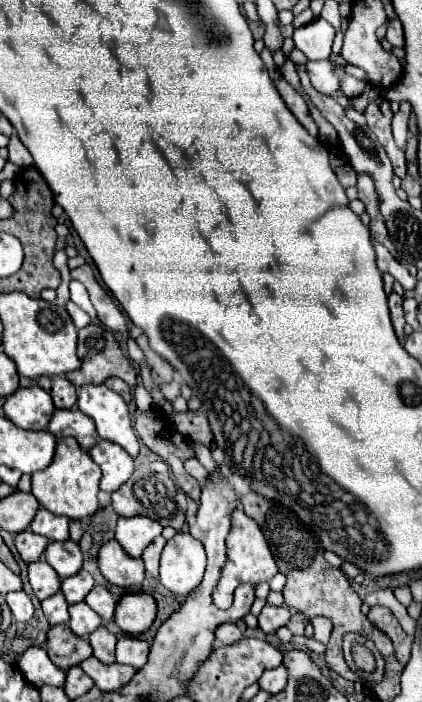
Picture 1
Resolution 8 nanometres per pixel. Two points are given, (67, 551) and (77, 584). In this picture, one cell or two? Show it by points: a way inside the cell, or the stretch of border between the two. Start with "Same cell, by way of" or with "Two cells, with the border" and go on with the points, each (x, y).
Two cells, with the border (62, 579), (75, 575), (76, 573), (78, 573), (78, 571), (81, 571), (83, 568)

